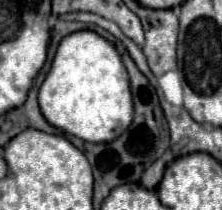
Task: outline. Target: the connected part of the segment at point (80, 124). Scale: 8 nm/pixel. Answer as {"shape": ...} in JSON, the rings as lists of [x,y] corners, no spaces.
{"shape":[[[76,31],[60,41],[38,103],[50,125],[90,143],[118,139],[132,123],[134,113],[128,71],[114,45],[94,31]]]}

